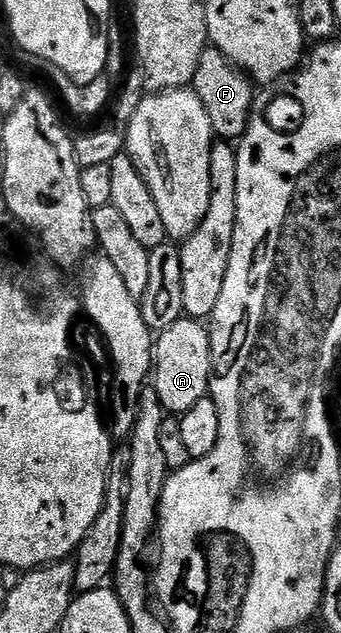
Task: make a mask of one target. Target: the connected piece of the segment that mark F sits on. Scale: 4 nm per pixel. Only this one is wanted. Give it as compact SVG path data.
M208 47L203 51L193 77L191 90L204 106L205 113L209 116L212 134L218 140L233 143L247 134L255 104L253 89L255 87L252 80L232 66L219 50Z

